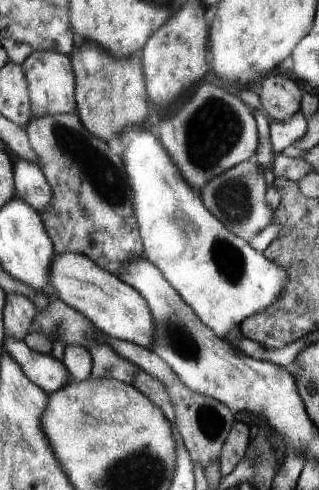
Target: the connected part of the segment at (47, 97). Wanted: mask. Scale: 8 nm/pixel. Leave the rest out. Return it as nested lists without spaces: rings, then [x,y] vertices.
[[[37,51],[21,64],[29,83],[29,98],[33,119],[43,115],[69,114],[77,111],[75,73],[70,58],[55,51]]]

